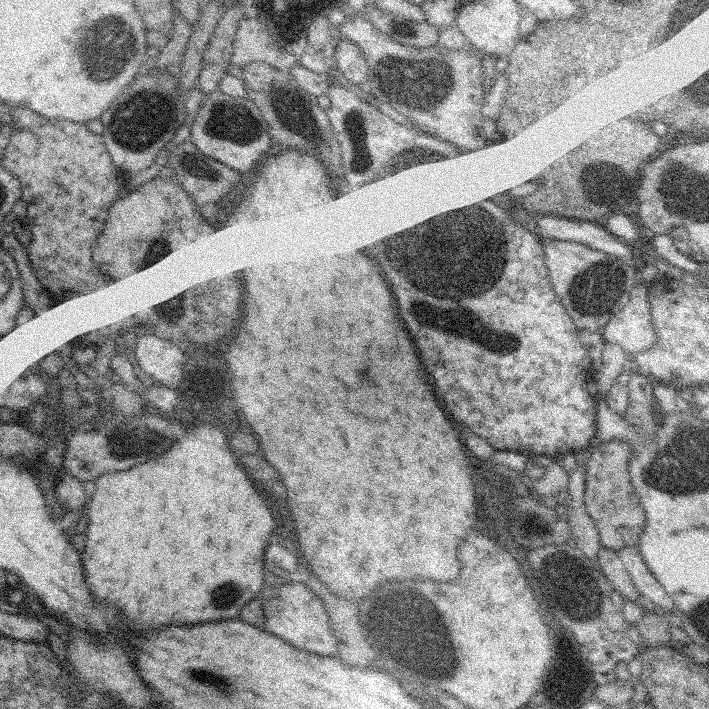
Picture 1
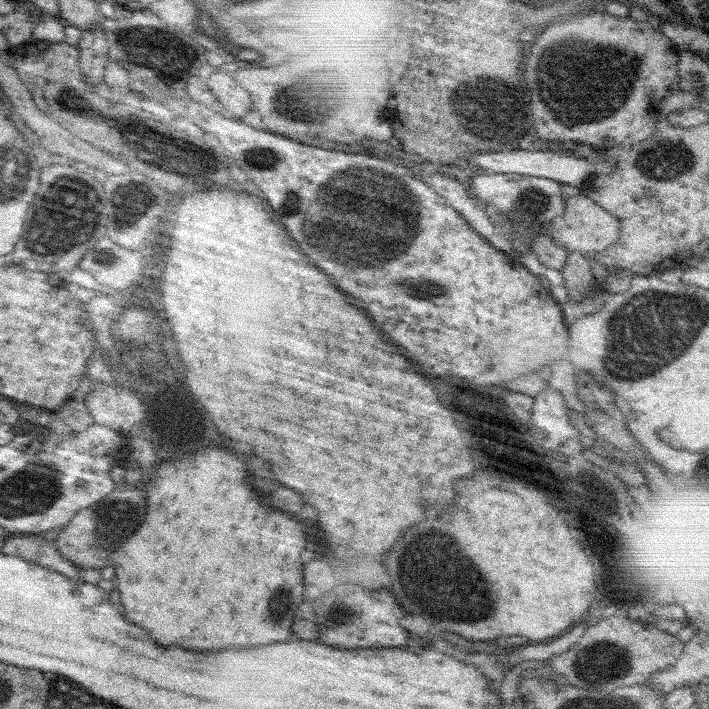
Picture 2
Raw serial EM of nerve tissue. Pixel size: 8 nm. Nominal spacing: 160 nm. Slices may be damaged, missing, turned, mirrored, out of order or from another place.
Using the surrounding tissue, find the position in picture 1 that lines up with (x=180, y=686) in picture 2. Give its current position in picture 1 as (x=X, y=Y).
(x=120, y=630)

